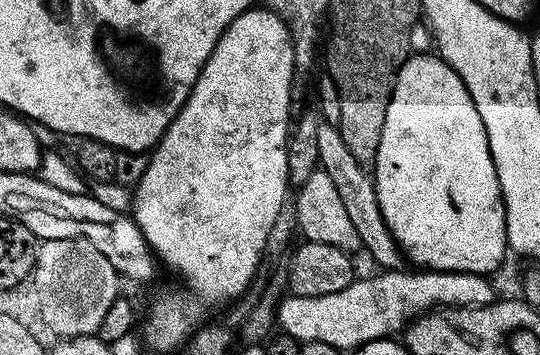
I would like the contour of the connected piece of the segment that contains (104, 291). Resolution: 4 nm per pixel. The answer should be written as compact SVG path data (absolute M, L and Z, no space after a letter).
M85 238L41 241L31 282L39 293L43 319L61 339L99 335L102 319L121 293L122 285L114 264L110 264L110 260L106 260L106 256L102 256L102 252Z

